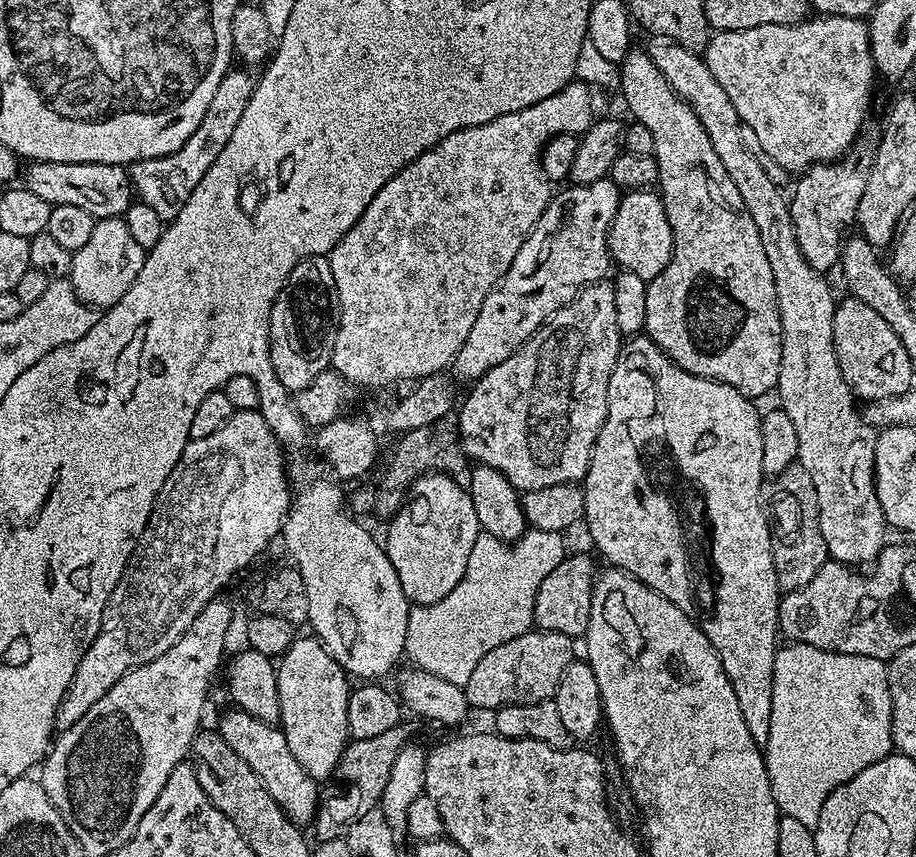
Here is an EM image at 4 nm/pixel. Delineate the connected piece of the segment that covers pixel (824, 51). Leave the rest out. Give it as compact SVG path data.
M813 15L798 24L783 24L782 26L754 26L750 30L734 30L733 32L716 32L708 37L708 49L702 53L704 65L718 78L718 86L726 90L730 102L734 102L734 110L738 110L741 125L750 133L751 139L778 166L782 166L789 174L800 174L814 164L827 164L840 159L857 143L860 131L864 128L864 119L868 116L868 107L872 104L872 87L878 81L878 73L874 66L874 58L868 41L868 26L858 18L842 18L841 16Z

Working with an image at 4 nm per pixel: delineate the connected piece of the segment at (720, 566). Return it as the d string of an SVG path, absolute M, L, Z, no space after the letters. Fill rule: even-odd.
M647 334L625 339L620 345L620 353L610 374L606 418L592 447L588 473L582 481L585 496L583 523L588 524L589 538L596 543L597 550L608 559L607 563L611 567L630 573L635 580L641 580L643 584L650 586L650 590L662 594L662 598L674 602L674 606L678 606L678 610L686 613L699 626L702 634L706 634L722 662L722 670L726 670L726 678L730 678L730 686L734 686L734 698L738 698L738 707L742 709L742 719L746 722L746 730L750 730L750 738L754 738L756 745L763 746L770 738L770 710L774 702L774 658L778 651L776 636L778 640L782 593L774 570L769 517L766 515L765 505L764 508L760 505L760 496L762 500L762 489L766 484L762 470L762 412L752 404L755 403L749 397L738 394L734 386L726 386L717 380L707 380L682 370L682 366L674 363Z

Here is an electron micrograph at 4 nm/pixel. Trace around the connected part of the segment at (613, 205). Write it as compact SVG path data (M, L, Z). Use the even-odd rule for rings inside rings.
M607 178L589 184L572 184L565 192L557 191L553 195L546 210L542 210L542 218L538 218L526 242L522 242L522 250L514 254L510 270L506 270L499 284L490 294L486 294L486 302L482 302L482 310L478 310L478 318L470 329L470 335L466 342L462 342L462 350L458 350L452 359L450 368L457 381L475 382L491 368L498 366L498 362L506 362L510 354L517 352L556 311L569 304L587 284L598 282L609 275L608 225L614 222L621 195L622 189Z

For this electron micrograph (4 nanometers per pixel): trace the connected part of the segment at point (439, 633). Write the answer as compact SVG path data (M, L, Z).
M529 527L524 535L511 542L481 534L474 542L466 572L454 590L450 590L444 598L433 604L409 607L404 647L407 659L412 659L409 661L415 667L446 678L446 682L461 686L470 682L474 666L478 666L478 661L490 650L494 650L494 646L502 646L502 642L510 642L510 638L518 638L533 627L538 586L542 586L542 578L546 578L546 574L550 574L550 570L554 570L554 566L564 560L564 538L561 533L534 527Z

